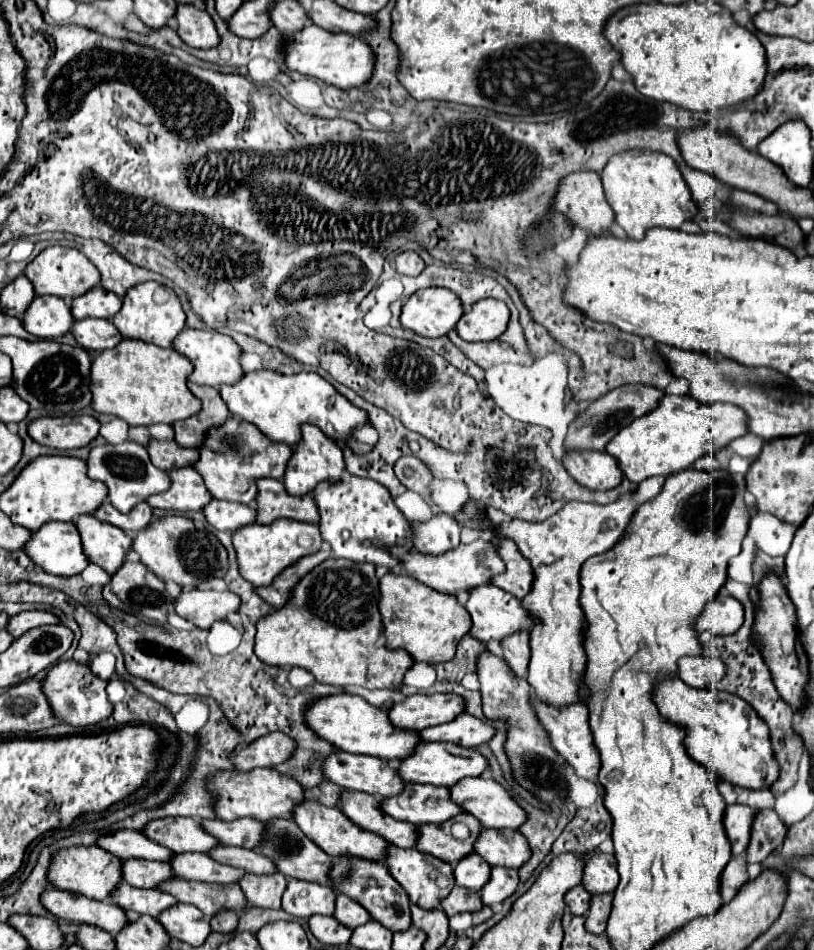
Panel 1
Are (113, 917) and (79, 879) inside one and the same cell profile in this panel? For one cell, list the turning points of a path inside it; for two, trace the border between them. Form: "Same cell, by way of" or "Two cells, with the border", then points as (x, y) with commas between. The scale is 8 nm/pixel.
Two cells, with the border (49, 887), (62, 889), (65, 891), (71, 891), (71, 893), (84, 895), (89, 899), (96, 899), (97, 901), (106, 901), (109, 899)

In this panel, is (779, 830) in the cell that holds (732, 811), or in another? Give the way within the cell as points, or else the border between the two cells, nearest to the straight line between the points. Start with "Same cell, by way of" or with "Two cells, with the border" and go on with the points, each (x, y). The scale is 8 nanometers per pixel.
Two cells, with the border (744, 855), (751, 840), (751, 831), (758, 810)

